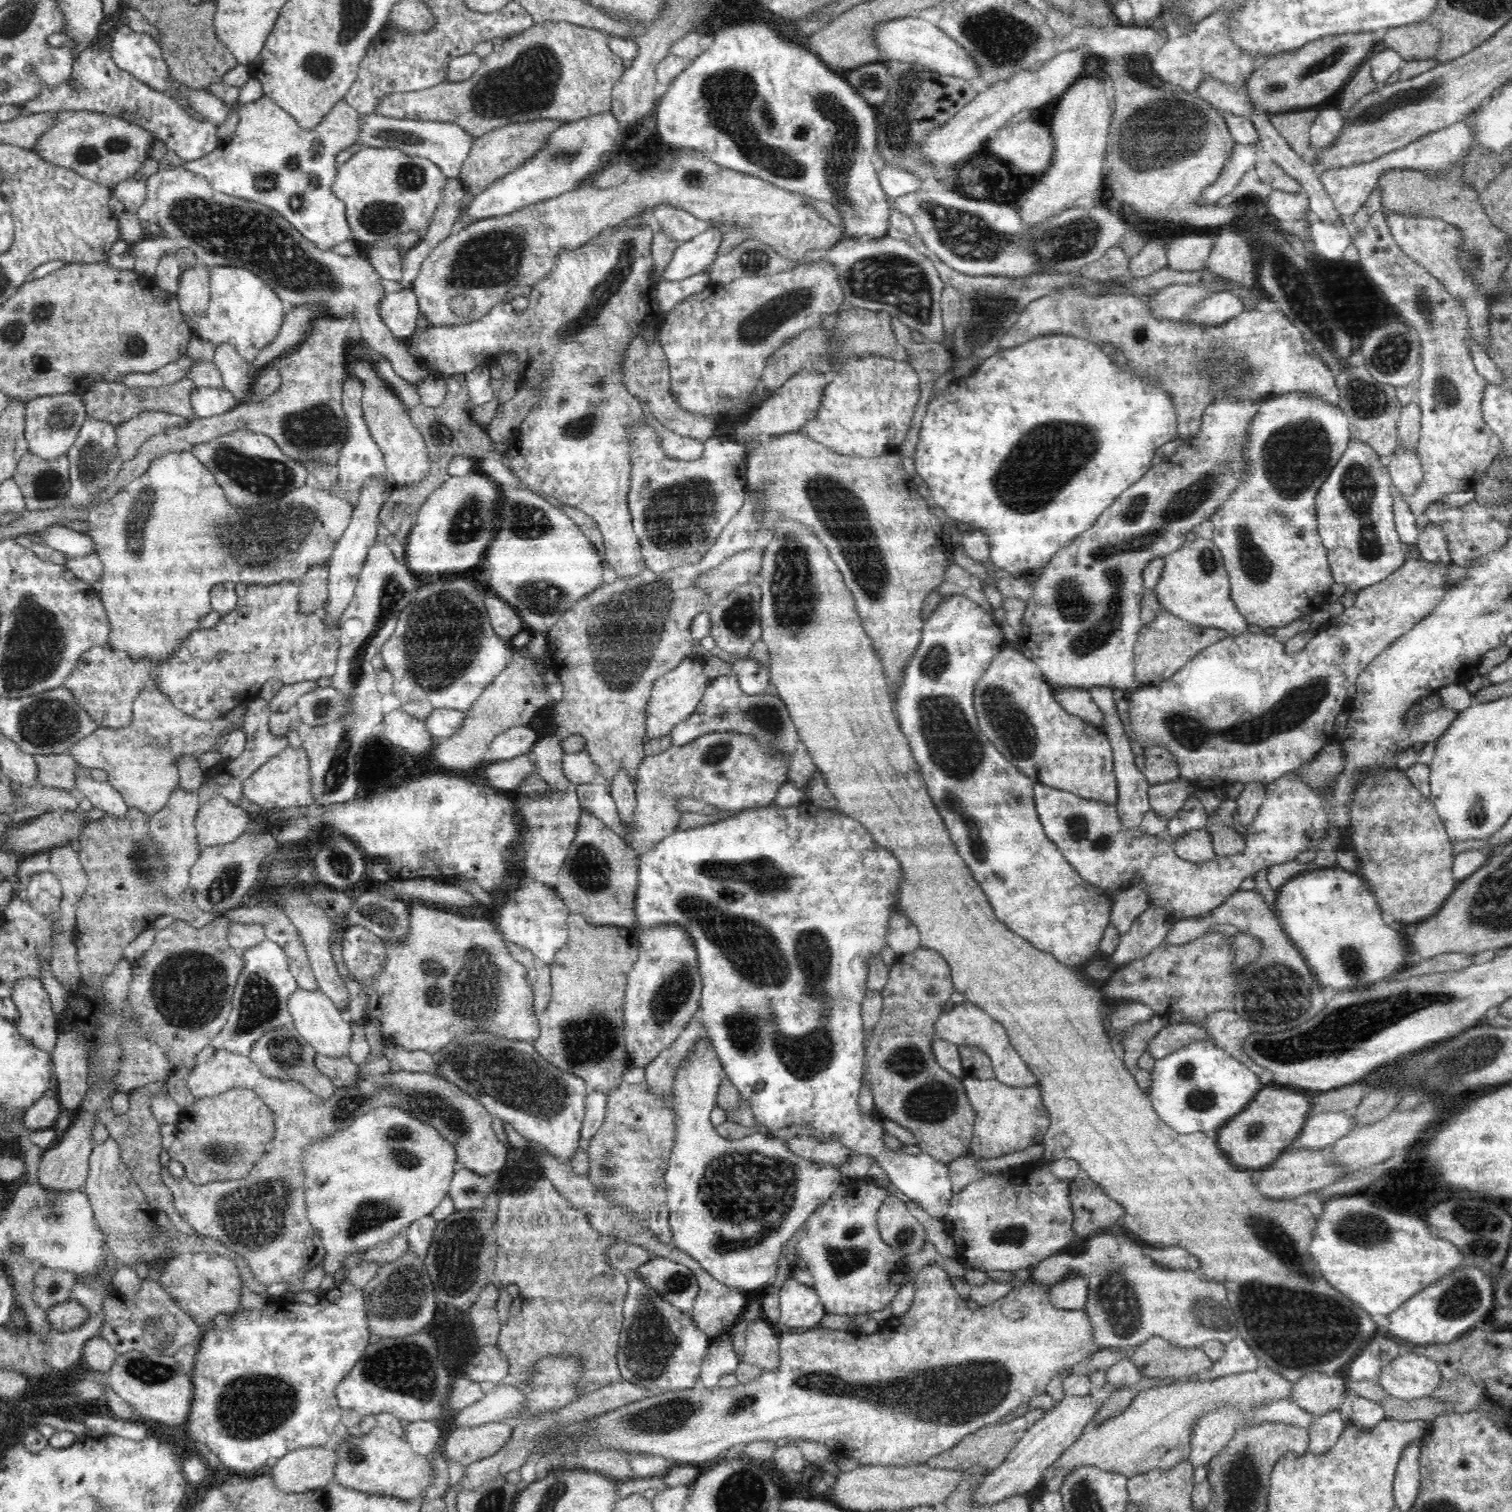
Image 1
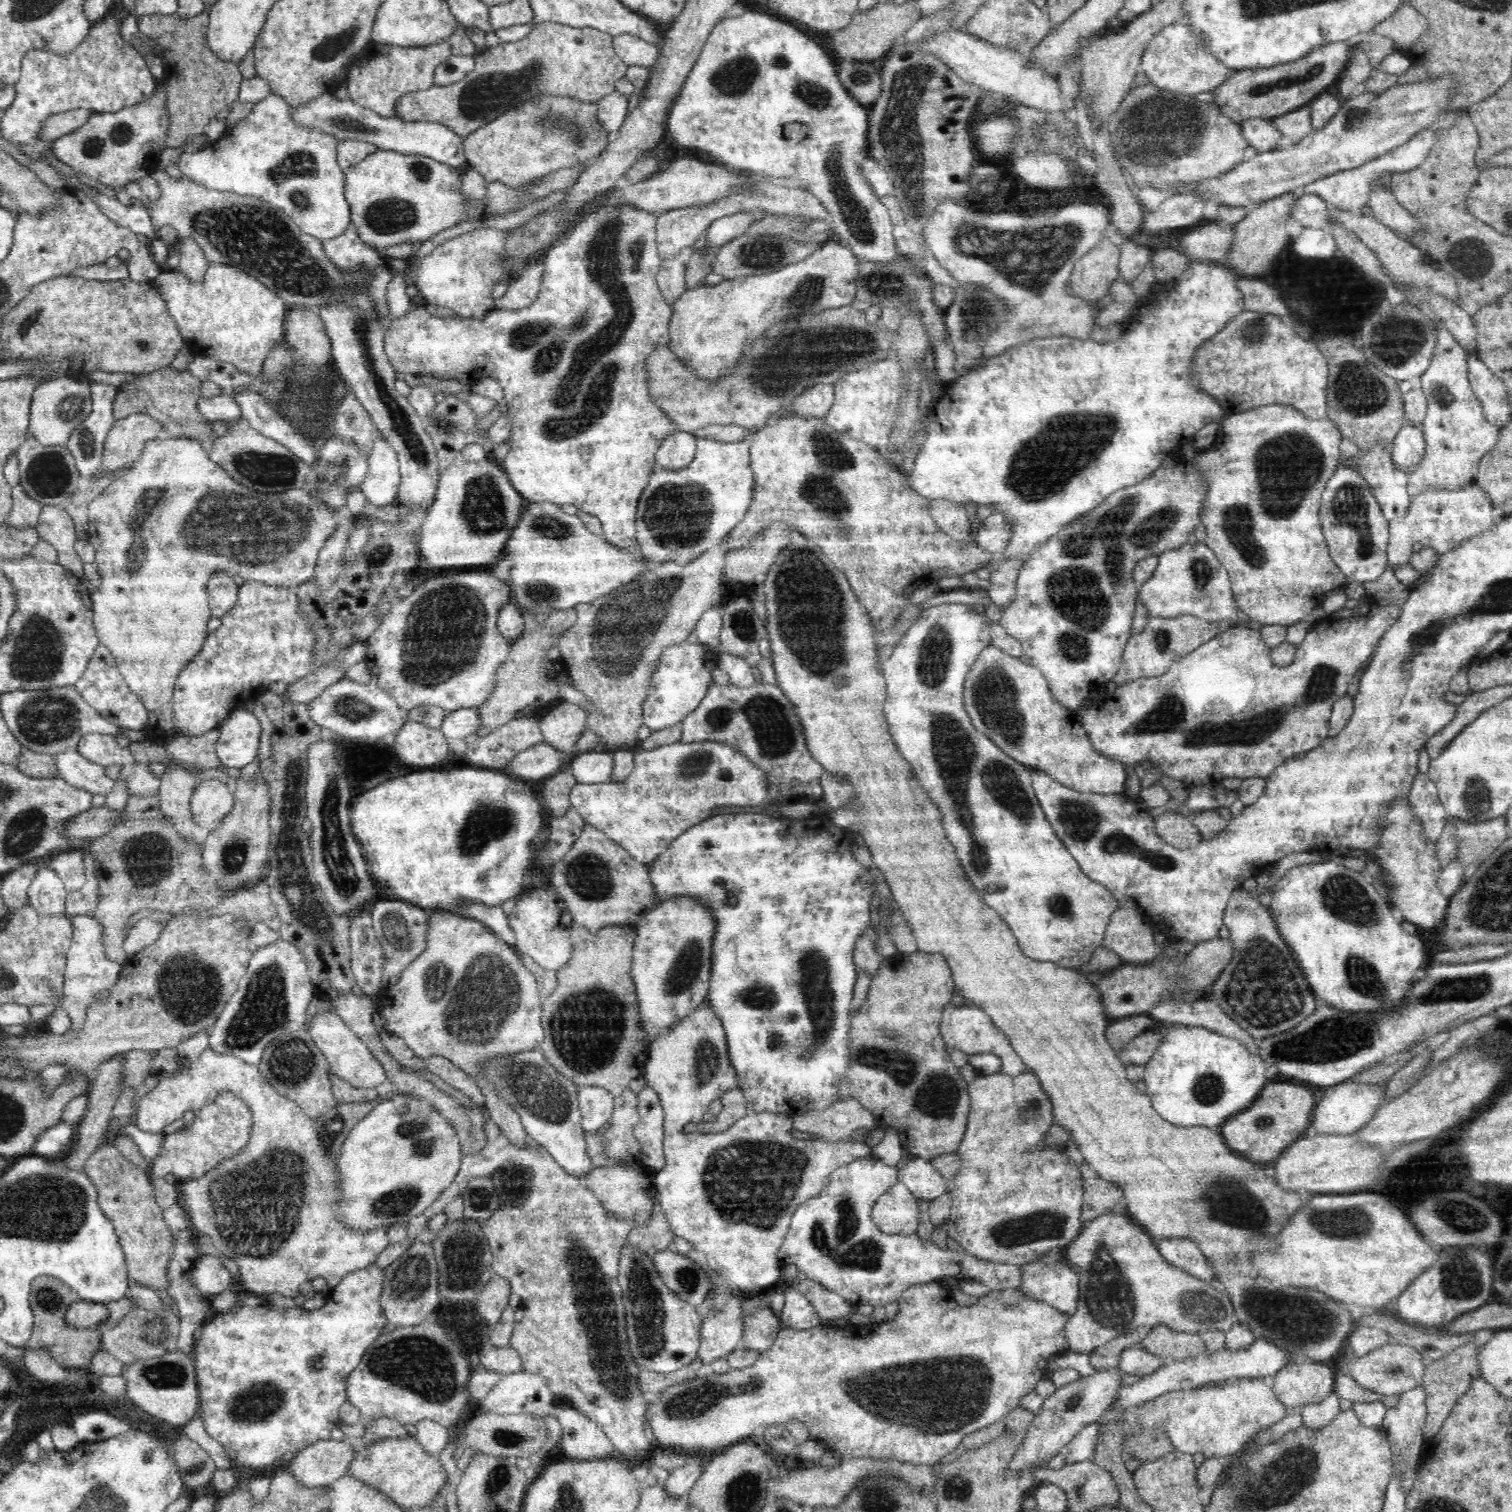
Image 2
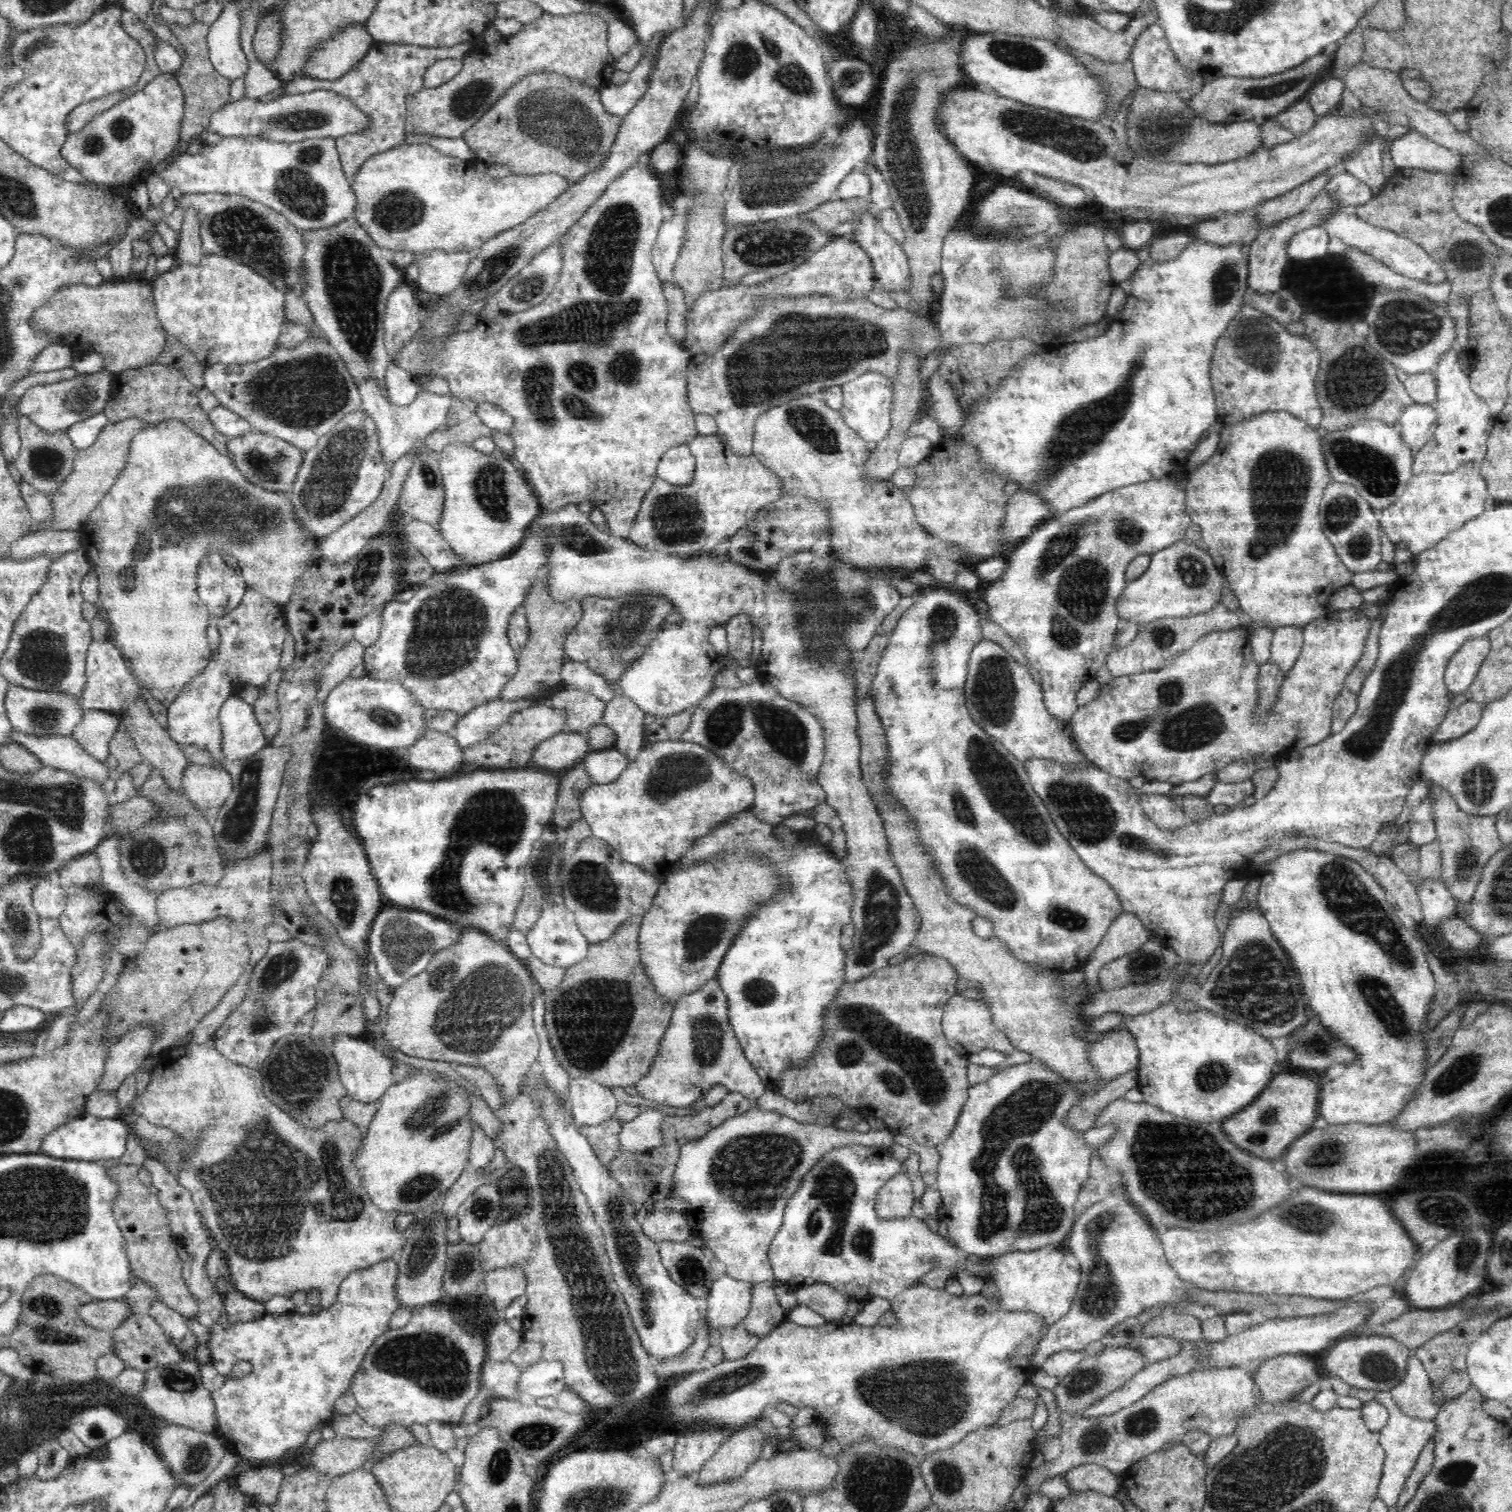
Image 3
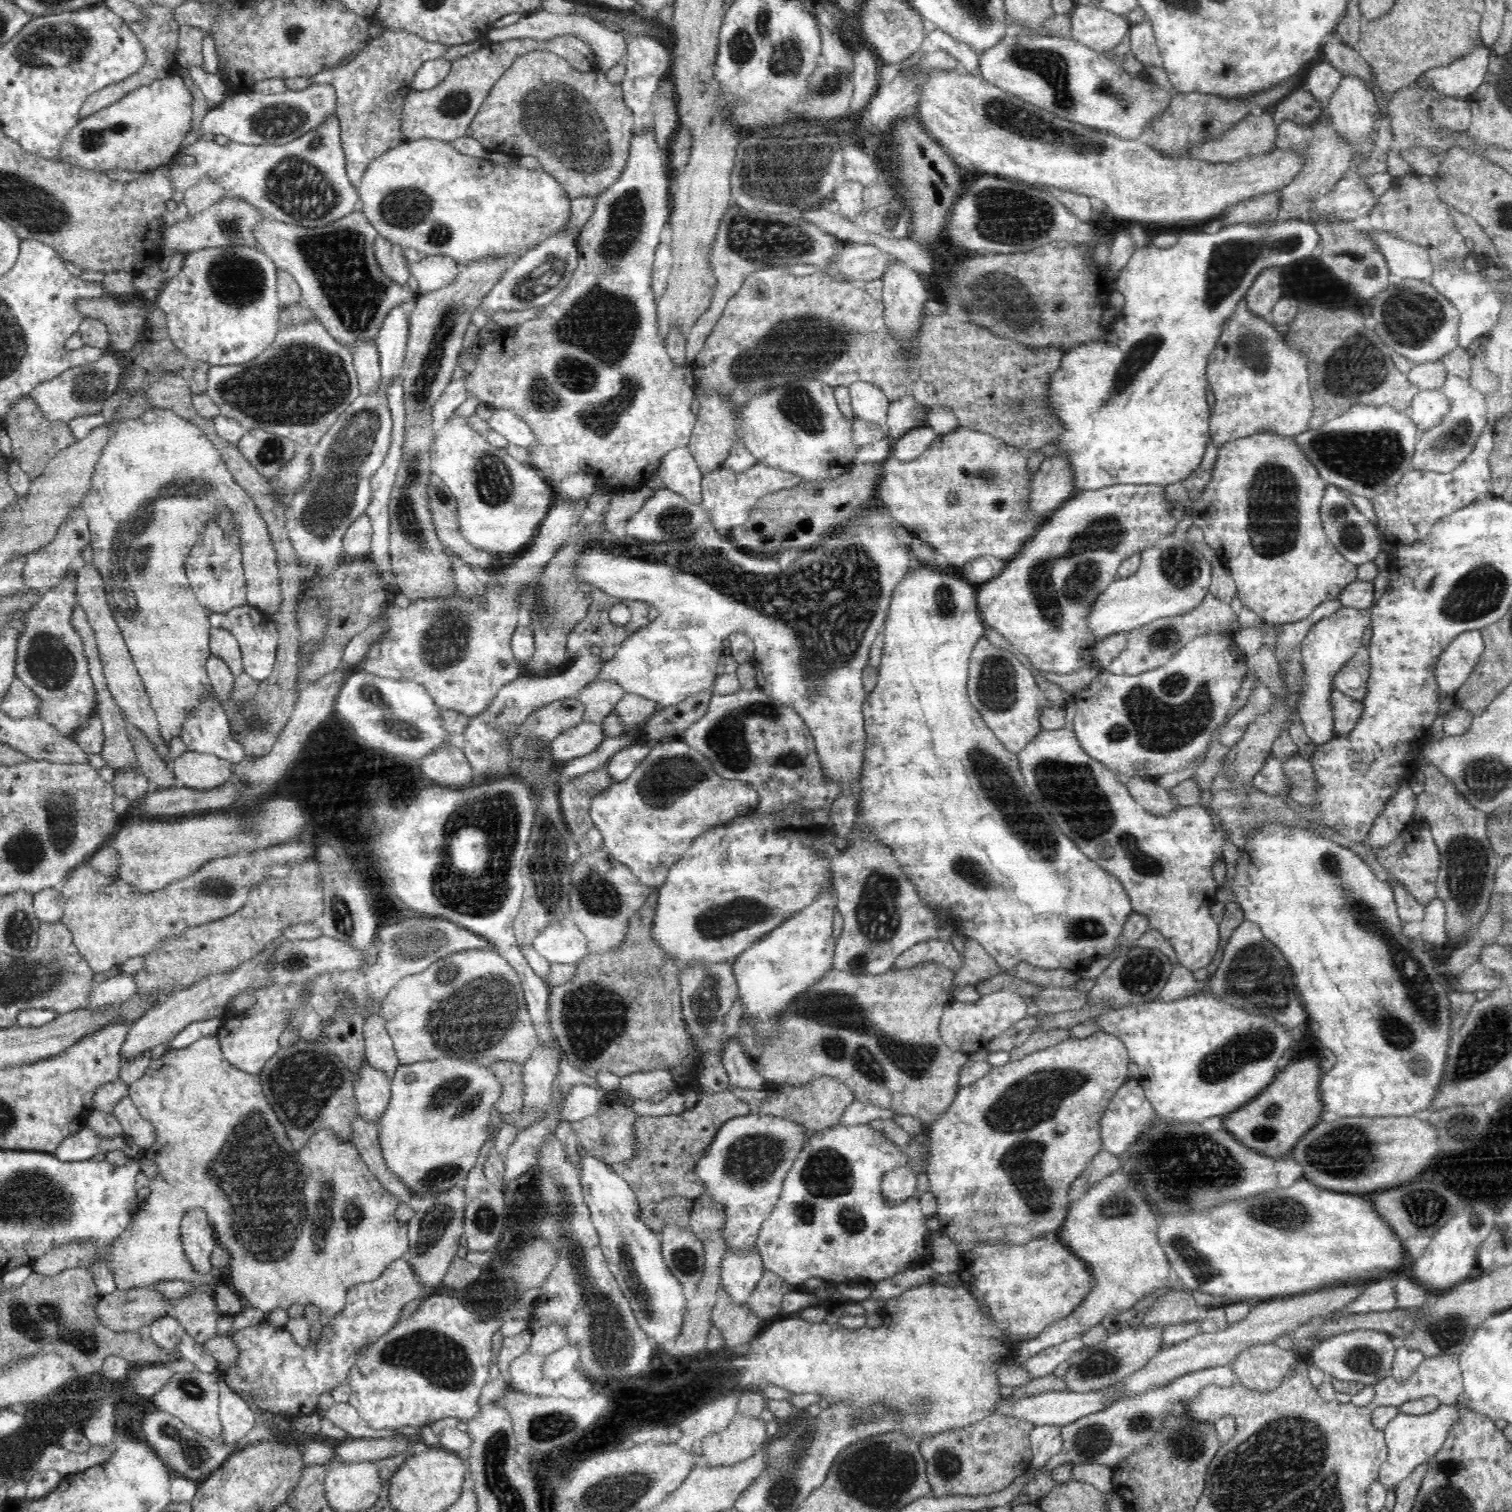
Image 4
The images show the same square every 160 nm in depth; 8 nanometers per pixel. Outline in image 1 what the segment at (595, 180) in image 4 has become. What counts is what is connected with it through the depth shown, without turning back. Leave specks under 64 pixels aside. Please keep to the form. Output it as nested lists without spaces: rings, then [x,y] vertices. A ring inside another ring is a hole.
[[[536,119],[526,123],[508,124],[475,137],[472,148],[463,162],[459,180],[472,195],[481,194],[490,184],[500,180],[502,176],[507,176],[509,172],[512,172],[512,169],[518,168],[524,164],[525,160],[534,156],[545,145],[548,135],[564,124],[568,123],[558,120]]]

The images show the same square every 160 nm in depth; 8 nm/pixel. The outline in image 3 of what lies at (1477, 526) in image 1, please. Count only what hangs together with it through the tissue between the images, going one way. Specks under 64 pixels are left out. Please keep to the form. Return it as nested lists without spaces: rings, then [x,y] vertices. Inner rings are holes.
[[[1473,462],[1464,464],[1454,472],[1444,474],[1422,472],[1408,480],[1404,494],[1392,506],[1379,512],[1381,528],[1390,541],[1397,547],[1408,548],[1413,556],[1436,546],[1444,536],[1455,532],[1468,520],[1480,516],[1486,506],[1489,490],[1487,482],[1481,475],[1480,466]]]

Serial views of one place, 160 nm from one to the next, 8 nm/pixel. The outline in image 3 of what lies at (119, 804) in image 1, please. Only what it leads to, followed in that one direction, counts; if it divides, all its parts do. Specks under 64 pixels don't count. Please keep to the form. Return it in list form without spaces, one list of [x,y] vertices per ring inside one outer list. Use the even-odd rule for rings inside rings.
[[[12,728],[10,742],[14,741],[28,749],[43,766],[71,772],[76,776],[92,779],[96,784],[104,784],[111,778],[111,770],[103,762],[96,760],[71,736],[28,736]]]

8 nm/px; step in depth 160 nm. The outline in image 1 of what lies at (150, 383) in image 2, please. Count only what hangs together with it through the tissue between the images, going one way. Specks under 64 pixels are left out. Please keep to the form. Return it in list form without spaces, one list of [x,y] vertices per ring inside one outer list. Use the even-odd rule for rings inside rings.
[[[187,376],[178,382],[156,388],[130,388],[124,383],[100,381],[92,383],[90,388],[87,388],[82,394],[82,399],[87,418],[103,420],[116,427],[144,411],[164,411],[184,418],[194,417],[195,412],[190,402],[190,395],[194,387],[196,387],[194,382]]]

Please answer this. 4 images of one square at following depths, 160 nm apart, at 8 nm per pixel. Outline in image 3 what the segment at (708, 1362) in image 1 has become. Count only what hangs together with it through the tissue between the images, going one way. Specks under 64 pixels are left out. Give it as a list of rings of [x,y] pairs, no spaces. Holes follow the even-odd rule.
[[[727,1273],[715,1280],[707,1296],[705,1322],[712,1336],[718,1330],[742,1324],[751,1307],[754,1285],[730,1278]]]

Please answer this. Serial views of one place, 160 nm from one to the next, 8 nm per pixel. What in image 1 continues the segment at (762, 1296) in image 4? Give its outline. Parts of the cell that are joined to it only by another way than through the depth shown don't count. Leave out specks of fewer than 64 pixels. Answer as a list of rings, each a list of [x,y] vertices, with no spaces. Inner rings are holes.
[[[764,1318],[756,1320],[747,1328],[744,1354],[741,1360],[748,1364],[757,1364],[764,1370],[776,1370],[780,1366],[779,1338],[772,1323]]]

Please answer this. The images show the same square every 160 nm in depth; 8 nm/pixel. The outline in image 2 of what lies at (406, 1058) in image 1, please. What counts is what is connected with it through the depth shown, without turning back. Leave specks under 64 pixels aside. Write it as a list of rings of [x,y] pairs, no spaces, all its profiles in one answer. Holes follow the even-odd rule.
[[[433,1056],[423,1059],[430,1073],[440,1077],[448,1085],[461,1090],[477,1104],[484,1106],[485,1094],[481,1086],[468,1074],[452,1064],[452,1061],[441,1056]]]

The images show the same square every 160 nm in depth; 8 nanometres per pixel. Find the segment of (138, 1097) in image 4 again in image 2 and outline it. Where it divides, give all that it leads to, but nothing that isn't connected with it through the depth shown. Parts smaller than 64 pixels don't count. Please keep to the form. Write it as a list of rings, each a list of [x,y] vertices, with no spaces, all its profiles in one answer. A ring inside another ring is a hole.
[[[209,1047],[200,1056],[191,1061],[188,1066],[184,1068],[184,1072],[179,1076],[170,1076],[168,1074],[163,1074],[159,1078],[158,1086],[149,1091],[144,1097],[138,1101],[138,1109],[136,1113],[136,1125],[140,1130],[145,1130],[146,1132],[162,1132],[166,1125],[172,1124],[176,1119],[182,1119],[182,1116],[186,1110],[191,1108],[196,1114],[203,1106],[207,1104],[212,1104],[217,1096],[220,1096],[221,1092],[230,1091],[233,1092],[236,1097],[242,1099],[250,1110],[252,1110],[252,1116],[254,1116],[254,1124],[252,1124],[252,1138],[244,1150],[242,1156],[238,1158],[226,1158],[222,1164],[216,1164],[216,1168],[212,1168],[210,1172],[200,1176],[200,1178],[186,1179],[184,1181],[179,1181],[176,1184],[176,1189],[178,1190],[179,1203],[184,1207],[184,1210],[188,1213],[189,1221],[197,1232],[202,1234],[208,1234],[211,1238],[211,1242],[214,1246],[225,1254],[228,1258],[236,1261],[238,1263],[238,1273],[240,1273],[241,1285],[243,1289],[258,1295],[260,1297],[265,1297],[270,1294],[278,1293],[286,1298],[296,1298],[298,1296],[298,1289],[301,1284],[305,1282],[313,1282],[316,1278],[322,1278],[326,1280],[327,1287],[331,1290],[336,1287],[348,1273],[356,1272],[370,1266],[373,1264],[373,1260],[389,1245],[389,1240],[387,1237],[387,1229],[378,1227],[372,1232],[362,1232],[361,1230],[356,1230],[355,1228],[349,1228],[343,1222],[337,1220],[337,1208],[334,1210],[334,1200],[336,1200],[336,1194],[334,1192],[334,1180],[336,1180],[337,1168],[335,1168],[336,1160],[342,1152],[342,1146],[344,1146],[344,1140],[347,1140],[348,1136],[352,1132],[352,1128],[356,1126],[380,1101],[390,1100],[390,1098],[398,1095],[402,1092],[390,1092],[385,1097],[379,1097],[373,1101],[364,1100],[362,1102],[337,1102],[334,1108],[326,1111],[323,1115],[317,1116],[316,1118],[308,1117],[298,1105],[292,1101],[290,1098],[284,1098],[284,1095],[278,1094],[276,1090],[272,1088],[272,1084],[260,1074],[258,1066],[247,1064],[243,1060],[240,1060],[237,1056],[223,1055],[212,1051]]]

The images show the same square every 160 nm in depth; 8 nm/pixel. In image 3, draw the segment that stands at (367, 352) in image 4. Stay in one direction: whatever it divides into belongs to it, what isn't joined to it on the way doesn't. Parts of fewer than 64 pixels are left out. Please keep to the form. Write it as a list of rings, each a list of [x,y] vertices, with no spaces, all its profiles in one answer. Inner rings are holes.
[[[368,378],[364,382],[357,384],[363,410],[365,410],[376,423],[376,432],[379,440],[380,452],[383,456],[385,470],[391,470],[394,464],[411,452],[411,448],[416,441],[428,438],[434,431],[438,431],[438,426],[442,427],[449,417],[448,410],[452,406],[452,396],[440,396],[428,391],[420,390],[416,398],[408,406],[393,405],[379,391],[379,386],[373,378]]]

